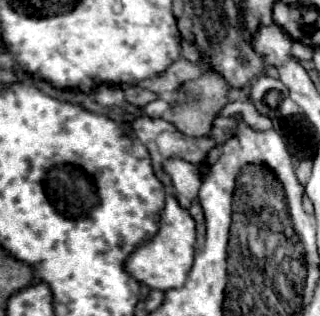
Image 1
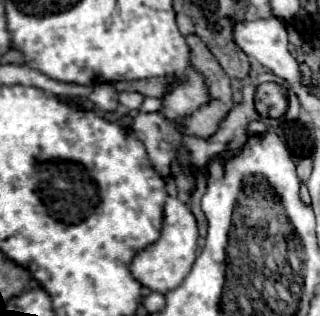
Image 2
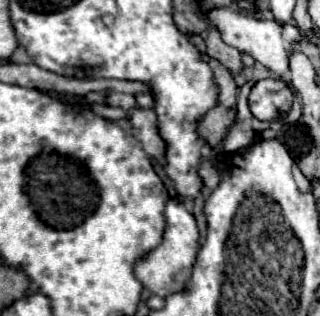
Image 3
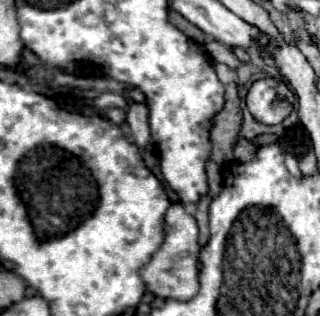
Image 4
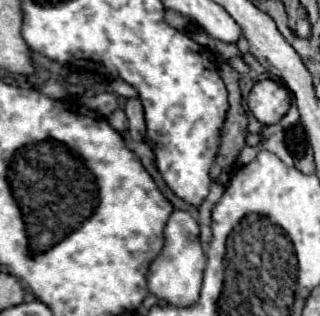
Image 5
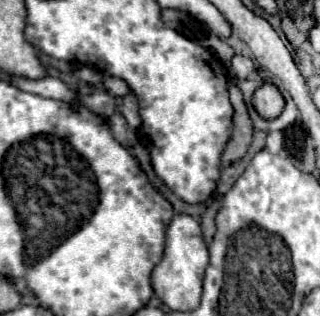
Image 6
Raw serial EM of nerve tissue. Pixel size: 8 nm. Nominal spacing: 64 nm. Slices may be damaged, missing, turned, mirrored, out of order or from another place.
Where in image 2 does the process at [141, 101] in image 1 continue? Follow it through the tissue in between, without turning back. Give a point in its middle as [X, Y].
[132, 101]

